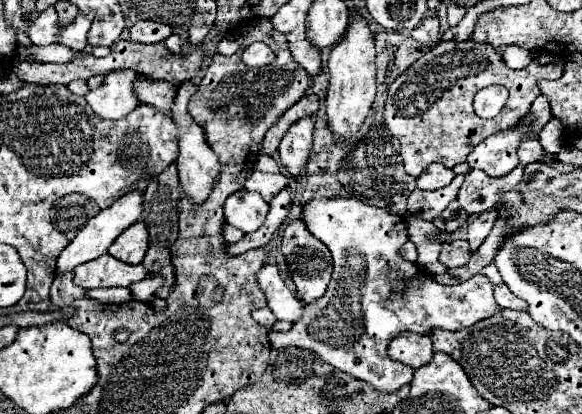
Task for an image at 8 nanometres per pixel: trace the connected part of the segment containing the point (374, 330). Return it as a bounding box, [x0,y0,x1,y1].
[269,197,503,393]

